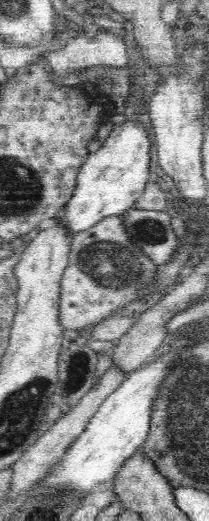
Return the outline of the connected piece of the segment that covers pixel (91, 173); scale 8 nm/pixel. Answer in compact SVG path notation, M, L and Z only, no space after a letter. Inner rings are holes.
M129 117L123 124L113 127L97 151L90 152L89 158L79 168L72 196L65 203L60 214L55 217L60 218L61 226L64 226L69 234L79 234L81 231L97 225L103 218L122 214L134 207L134 201L142 194L148 179L153 176L152 172L149 171L151 142L149 142L148 135L145 118Z

